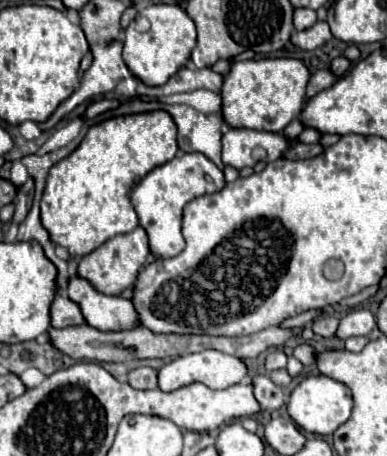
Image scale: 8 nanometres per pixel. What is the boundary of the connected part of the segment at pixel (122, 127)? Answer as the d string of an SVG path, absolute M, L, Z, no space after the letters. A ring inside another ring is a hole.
M163 110L135 116L117 116L91 126L77 150L49 170L45 194L41 198L41 224L49 232L51 242L67 248L71 258L81 258L97 250L109 238L135 230L139 220L129 200L131 188L155 166L173 160L177 152L177 128L173 126L173 118Z

